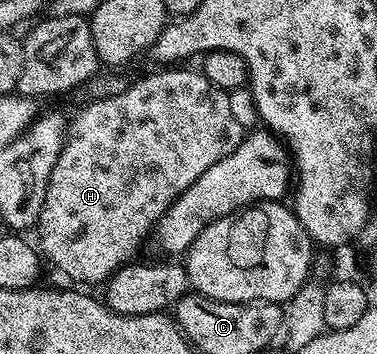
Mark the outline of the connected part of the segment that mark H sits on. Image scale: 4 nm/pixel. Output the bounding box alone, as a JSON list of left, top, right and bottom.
[36,68,244,284]

